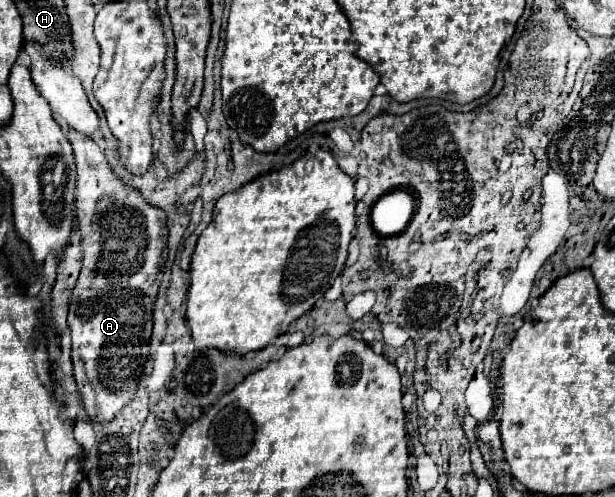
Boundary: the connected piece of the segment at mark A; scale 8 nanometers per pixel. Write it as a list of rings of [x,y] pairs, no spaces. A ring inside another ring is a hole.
[[[65,130],[67,140],[73,146],[73,154],[75,154],[75,164],[77,164],[77,216],[79,216],[79,232],[83,236],[83,272],[79,274],[79,280],[75,284],[73,296],[71,296],[71,304],[69,304],[69,328],[71,328],[71,356],[75,362],[83,364],[83,372],[87,376],[87,382],[93,386],[95,390],[95,400],[87,404],[87,414],[91,420],[111,420],[115,418],[115,414],[127,404],[127,400],[131,400],[131,396],[137,390],[137,384],[141,380],[141,372],[143,372],[143,364],[147,360],[147,350],[149,350],[149,338],[151,338],[151,314],[153,314],[153,304],[155,304],[155,296],[157,296],[157,288],[159,288],[159,276],[161,276],[161,252],[163,252],[163,244],[165,244],[165,230],[163,224],[159,220],[159,216],[165,216],[165,212],[159,212],[157,208],[151,208],[151,204],[147,204],[143,200],[143,196],[139,196],[139,192],[127,188],[109,168],[101,148],[97,146],[95,140],[91,140],[89,136],[81,134],[81,132],[73,132],[73,130]]]

